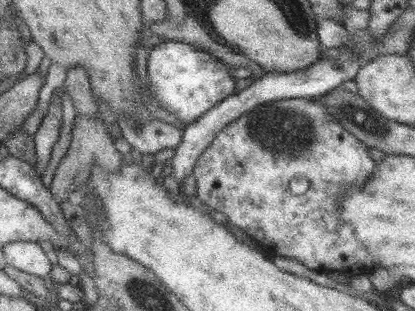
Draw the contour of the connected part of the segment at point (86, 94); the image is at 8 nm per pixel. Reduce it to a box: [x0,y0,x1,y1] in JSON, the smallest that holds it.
[61,66,98,118]

